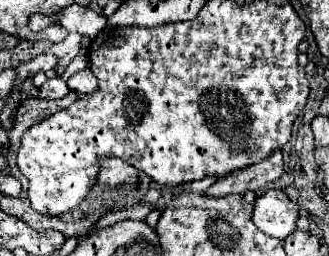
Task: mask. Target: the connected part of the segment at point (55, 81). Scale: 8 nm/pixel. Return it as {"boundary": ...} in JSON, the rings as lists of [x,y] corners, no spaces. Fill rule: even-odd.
{"boundary":[[[52,77],[52,79],[48,79],[48,81],[40,87],[40,97],[42,97],[42,99],[60,99],[60,97],[64,97],[68,91],[70,91],[70,89],[68,89],[68,85],[66,85],[66,81],[64,81],[62,77]]]}

